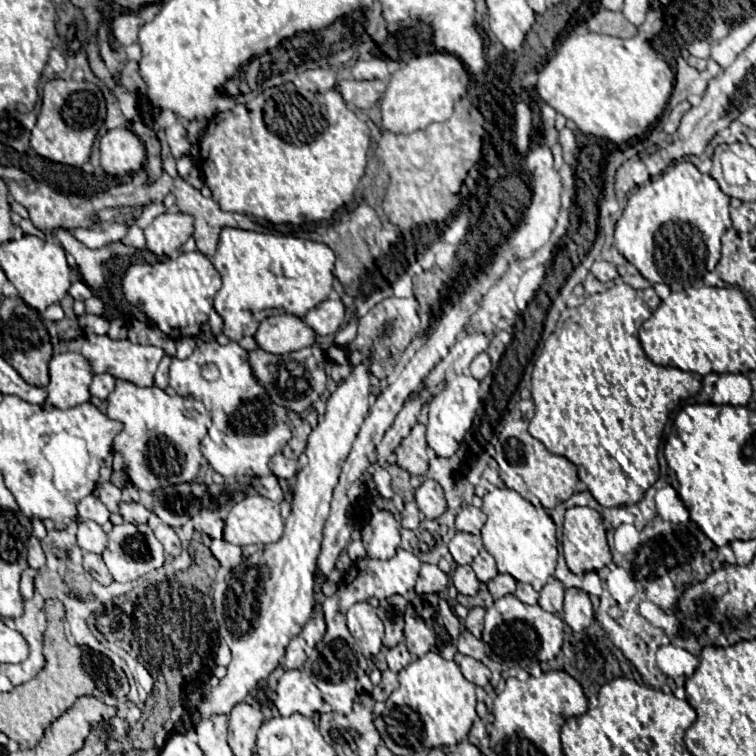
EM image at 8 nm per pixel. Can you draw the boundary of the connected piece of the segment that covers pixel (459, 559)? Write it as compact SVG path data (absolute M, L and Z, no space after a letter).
M456 532L456 536L450 540L448 548L450 548L450 554L458 566L472 564L472 560L484 550L480 536L464 534L464 532Z

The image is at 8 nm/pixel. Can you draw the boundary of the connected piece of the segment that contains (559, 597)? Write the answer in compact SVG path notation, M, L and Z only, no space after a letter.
M550 578L546 582L546 586L540 590L540 600L538 604L552 614L562 614L562 606L564 606L564 586L560 580Z

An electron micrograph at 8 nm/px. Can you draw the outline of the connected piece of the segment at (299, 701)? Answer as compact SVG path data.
M286 670L278 680L276 694L278 698L274 704L282 716L302 714L306 718L312 718L324 706L320 690L300 670Z

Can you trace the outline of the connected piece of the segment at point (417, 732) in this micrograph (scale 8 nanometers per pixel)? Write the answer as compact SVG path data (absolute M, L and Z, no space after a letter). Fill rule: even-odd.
M428 652L424 658L408 664L398 674L398 682L400 686L386 700L382 714L388 734L398 746L422 754L436 746L456 746L468 738L470 726L476 720L476 686L462 676L456 662Z

